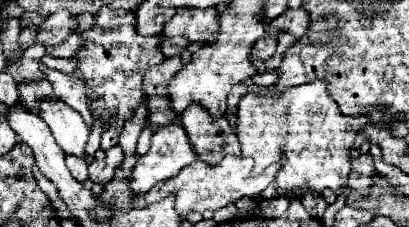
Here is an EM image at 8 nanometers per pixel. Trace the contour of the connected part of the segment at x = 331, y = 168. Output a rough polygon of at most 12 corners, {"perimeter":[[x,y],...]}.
{"perimeter":[[327,83],[245,95],[235,133],[277,197],[339,191],[367,115]]}

